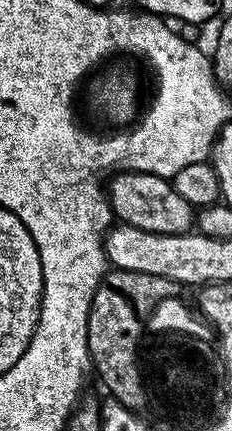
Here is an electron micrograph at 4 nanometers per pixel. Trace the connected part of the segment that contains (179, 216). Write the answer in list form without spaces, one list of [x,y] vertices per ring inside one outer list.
[[[124,170],[114,175],[110,182],[106,191],[111,199],[111,212],[122,225],[145,228],[145,232],[158,234],[186,234],[192,229],[196,207],[187,203],[168,179]]]

